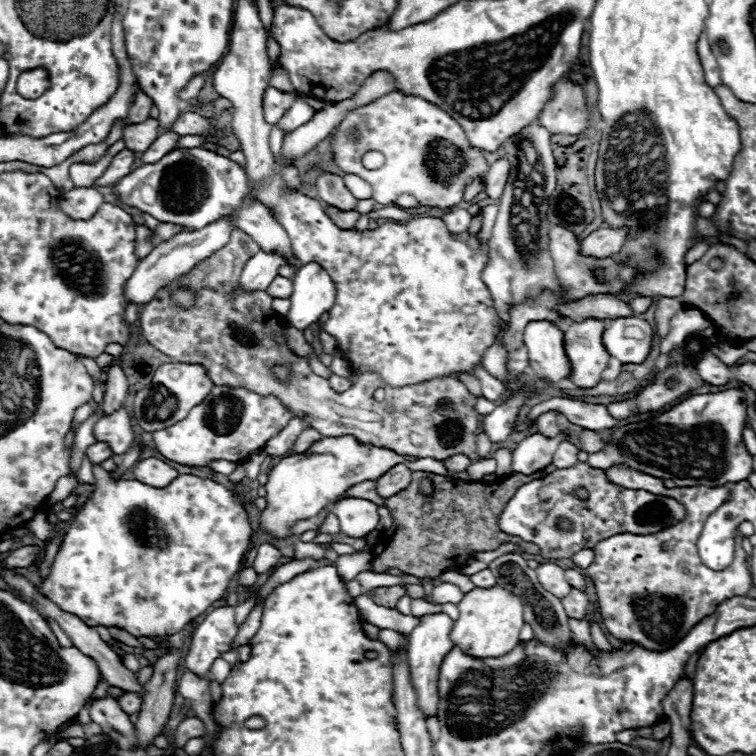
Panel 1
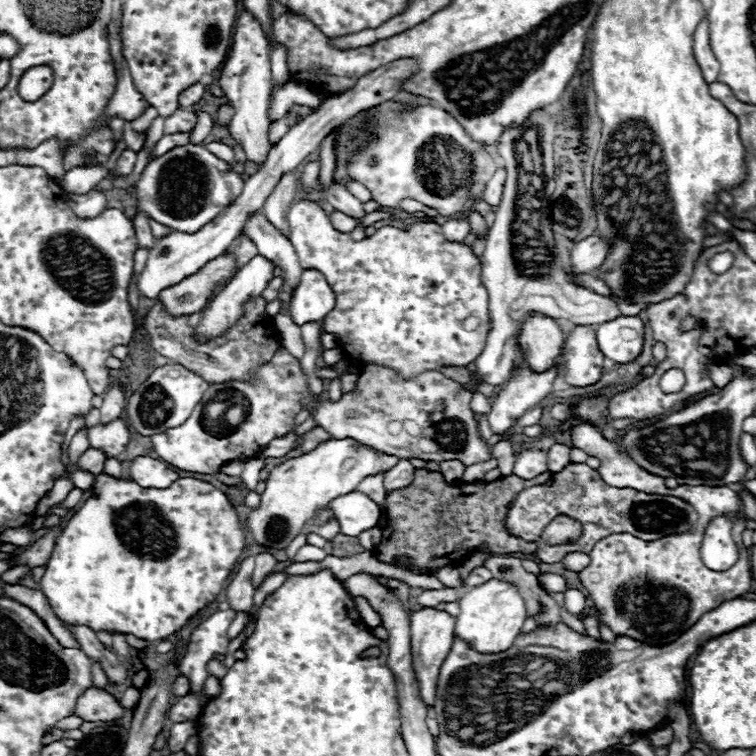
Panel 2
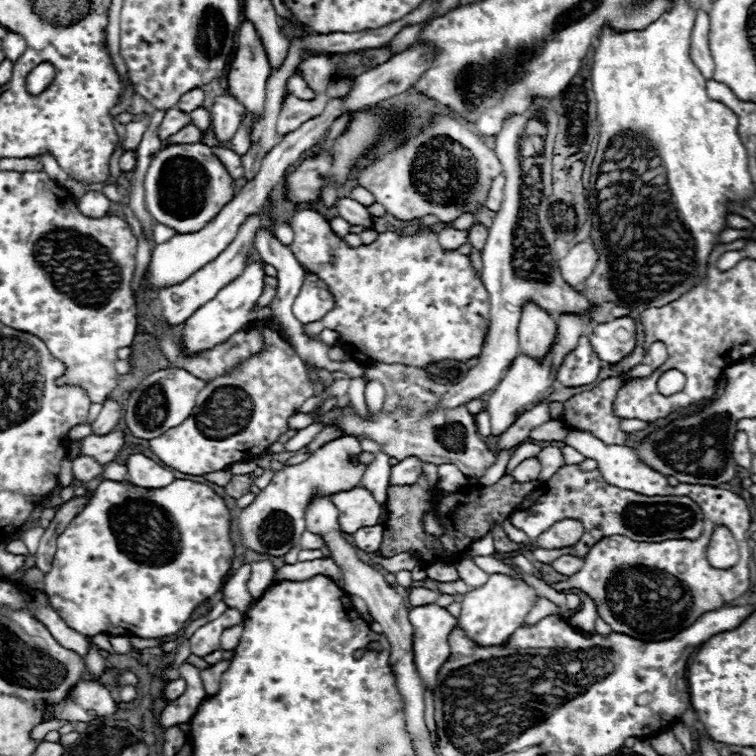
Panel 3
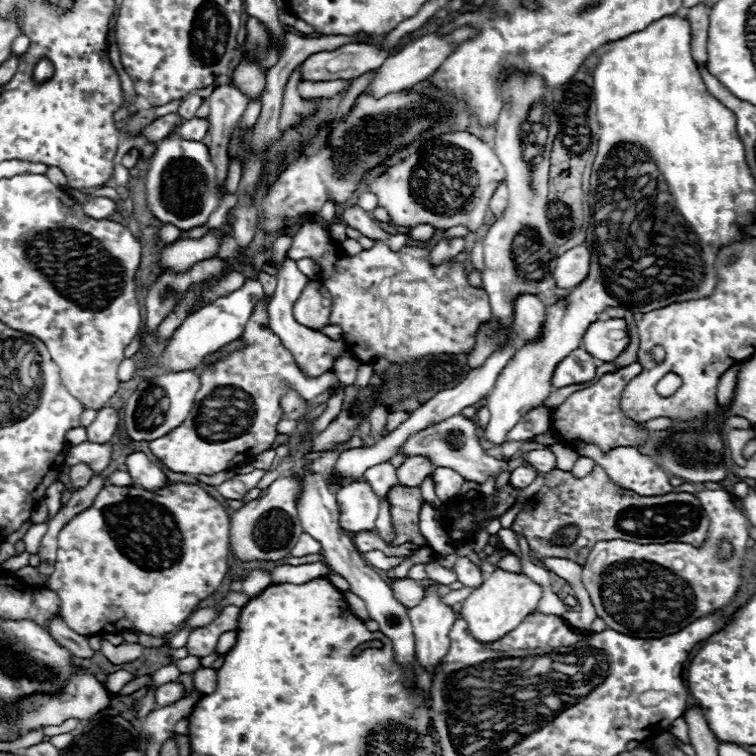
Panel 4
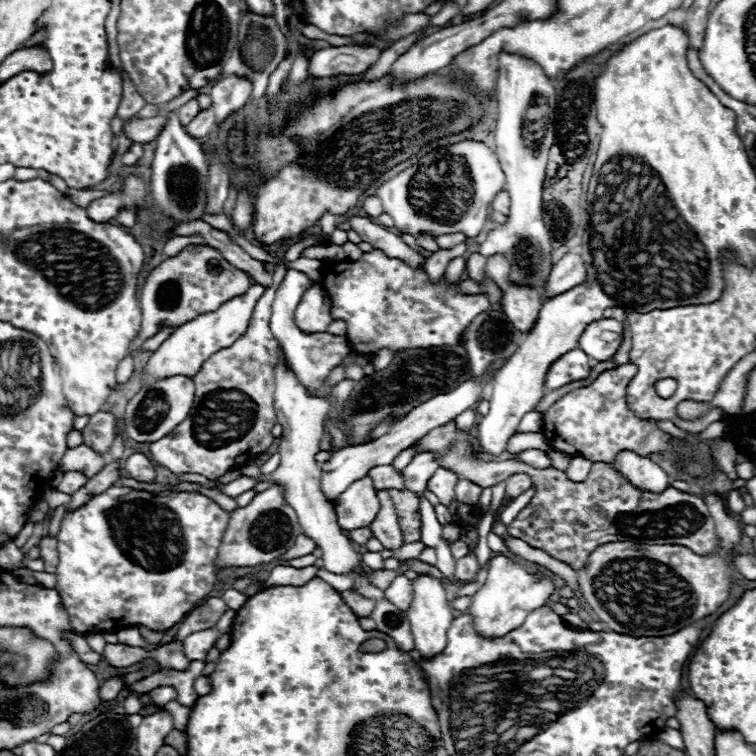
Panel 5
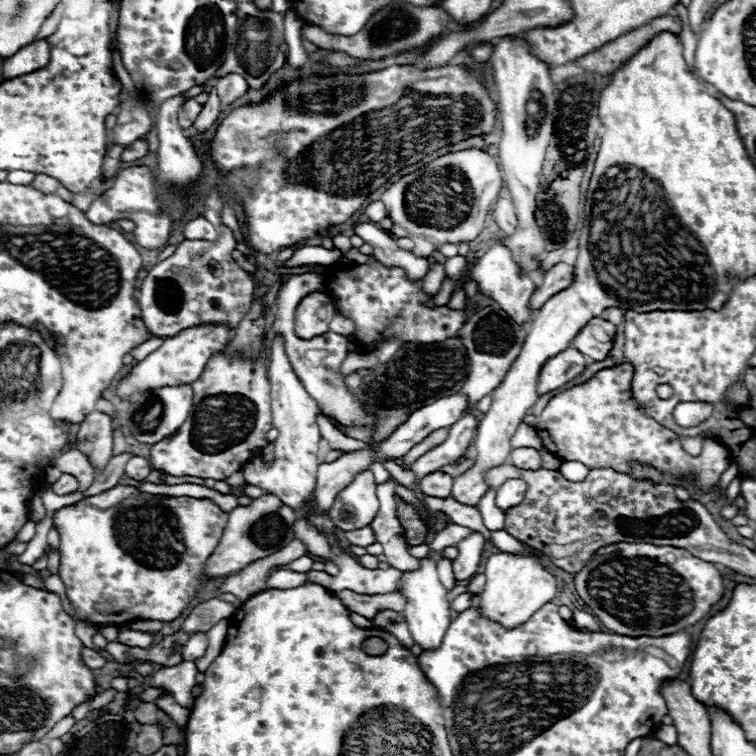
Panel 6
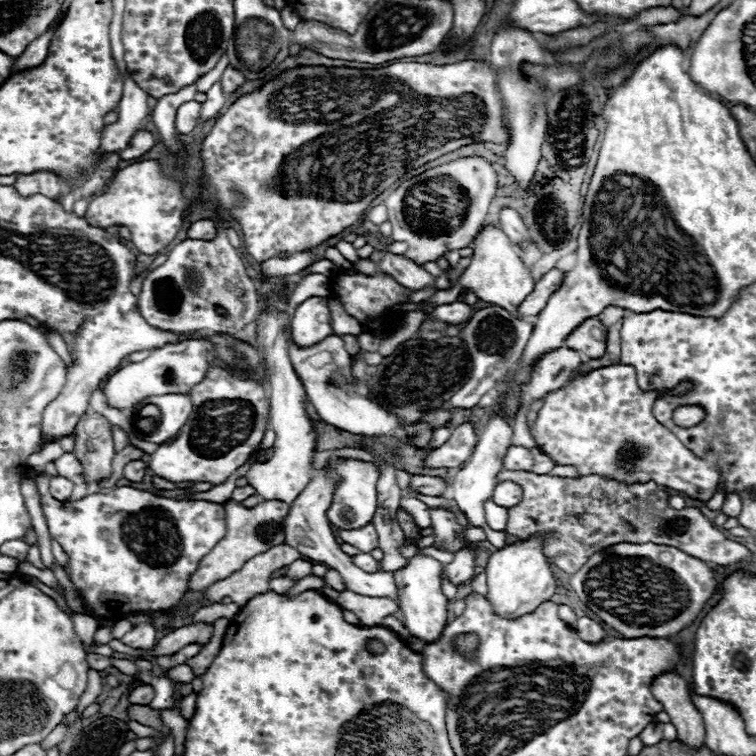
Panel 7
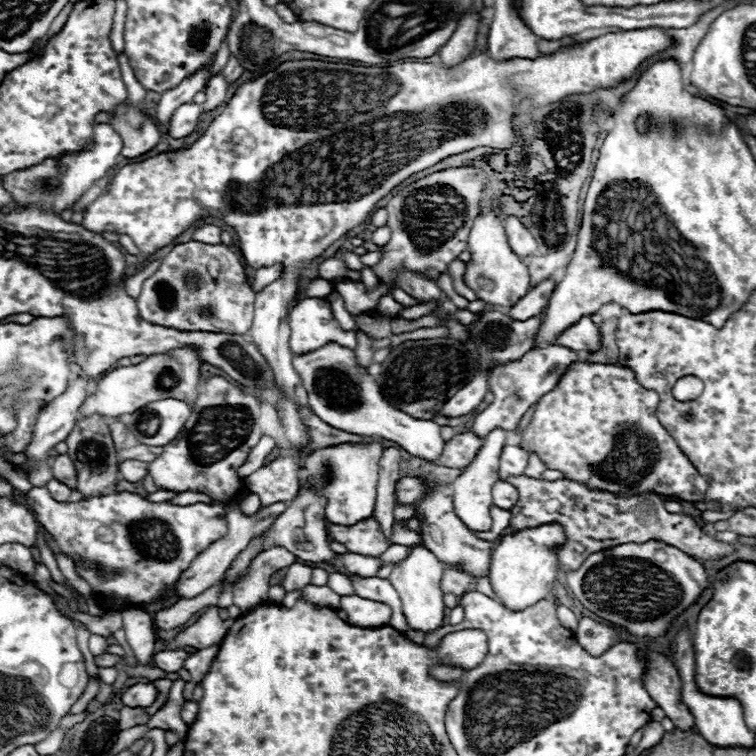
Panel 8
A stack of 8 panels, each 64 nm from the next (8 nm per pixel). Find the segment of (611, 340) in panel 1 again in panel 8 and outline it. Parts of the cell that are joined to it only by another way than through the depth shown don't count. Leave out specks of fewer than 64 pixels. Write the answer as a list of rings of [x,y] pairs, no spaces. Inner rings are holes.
[[[586,316],[586,318],[580,318],[576,324],[572,324],[570,328],[566,328],[562,334],[558,334],[556,342],[574,352],[598,350],[600,348],[600,332],[598,332],[598,326],[592,324],[592,320]]]

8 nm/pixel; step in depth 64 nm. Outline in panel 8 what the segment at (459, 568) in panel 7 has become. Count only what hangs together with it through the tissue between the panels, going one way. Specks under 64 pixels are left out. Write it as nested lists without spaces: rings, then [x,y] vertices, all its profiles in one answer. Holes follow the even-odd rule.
[[[446,568],[444,576],[442,576],[442,582],[440,582],[440,590],[442,590],[442,594],[464,596],[472,582],[474,580],[468,574],[464,574],[460,570],[454,570],[454,568]]]

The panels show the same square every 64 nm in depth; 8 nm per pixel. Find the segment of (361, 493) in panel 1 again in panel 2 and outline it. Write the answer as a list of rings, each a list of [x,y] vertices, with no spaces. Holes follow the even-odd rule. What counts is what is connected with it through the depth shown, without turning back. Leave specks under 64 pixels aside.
[[[384,472],[374,474],[374,476],[366,476],[356,490],[362,490],[364,494],[368,494],[370,498],[374,498],[374,502],[378,502],[380,506],[386,504],[386,490],[384,490]]]

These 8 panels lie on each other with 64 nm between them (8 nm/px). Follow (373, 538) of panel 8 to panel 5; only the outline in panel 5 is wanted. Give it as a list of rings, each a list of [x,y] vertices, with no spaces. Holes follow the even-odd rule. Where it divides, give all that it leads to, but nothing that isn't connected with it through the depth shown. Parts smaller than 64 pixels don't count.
[[[358,528],[358,530],[350,530],[350,532],[346,532],[348,534],[348,538],[352,540],[352,542],[356,542],[356,544],[366,544],[370,538],[372,538],[372,532],[370,532],[370,528]]]

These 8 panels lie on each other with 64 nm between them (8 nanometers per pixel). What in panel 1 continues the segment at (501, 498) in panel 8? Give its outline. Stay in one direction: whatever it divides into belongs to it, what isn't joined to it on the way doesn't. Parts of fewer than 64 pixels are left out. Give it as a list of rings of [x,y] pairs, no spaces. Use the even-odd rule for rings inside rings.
[[[542,434],[528,436],[512,452],[514,454],[512,470],[518,474],[526,474],[526,476],[544,470],[552,462],[552,454],[562,440],[564,440],[562,434],[558,434],[554,440],[548,440]]]

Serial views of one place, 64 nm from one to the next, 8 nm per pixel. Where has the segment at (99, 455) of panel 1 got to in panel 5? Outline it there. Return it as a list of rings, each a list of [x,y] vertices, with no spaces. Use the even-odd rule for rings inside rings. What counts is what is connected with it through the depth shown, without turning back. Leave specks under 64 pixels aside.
[[[64,472],[62,474],[62,480],[60,480],[60,484],[58,484],[56,490],[58,492],[64,492],[64,494],[74,494],[84,484],[86,484],[86,478],[80,472]]]

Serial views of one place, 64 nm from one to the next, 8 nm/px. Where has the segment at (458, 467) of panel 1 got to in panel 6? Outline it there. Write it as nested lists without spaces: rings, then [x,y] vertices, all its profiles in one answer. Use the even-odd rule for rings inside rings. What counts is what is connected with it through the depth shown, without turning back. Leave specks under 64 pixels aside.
[[[432,472],[432,474],[424,476],[418,484],[420,484],[420,490],[426,496],[448,498],[450,496],[450,490],[452,490],[452,476],[444,474],[444,472]]]

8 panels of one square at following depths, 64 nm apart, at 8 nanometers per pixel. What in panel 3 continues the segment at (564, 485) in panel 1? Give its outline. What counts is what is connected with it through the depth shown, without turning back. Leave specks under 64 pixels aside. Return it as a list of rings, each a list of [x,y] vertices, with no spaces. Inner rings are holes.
[[[562,466],[554,476],[554,482],[550,482],[550,490],[554,490],[554,494],[546,492],[544,486],[540,486],[538,490],[530,492],[522,504],[518,504],[518,508],[512,512],[512,524],[514,528],[518,530],[524,530],[530,538],[530,542],[534,544],[536,538],[552,524],[564,520],[564,518],[570,518],[570,520],[578,520],[582,522],[584,526],[584,534],[582,538],[574,544],[574,546],[568,546],[568,548],[554,548],[554,550],[546,550],[546,548],[534,548],[532,550],[532,556],[538,560],[538,562],[552,562],[564,554],[570,554],[570,556],[576,556],[576,558],[584,558],[590,548],[602,540],[602,538],[608,538],[608,536],[628,536],[630,540],[636,540],[636,542],[664,542],[664,540],[696,540],[700,538],[702,534],[702,528],[704,528],[704,514],[702,510],[698,508],[698,504],[688,498],[688,496],[642,496],[642,494],[636,494],[632,490],[622,490],[622,488],[616,488],[616,486],[610,486],[604,478],[602,478],[602,472],[596,468],[592,472],[580,472],[578,466]]]

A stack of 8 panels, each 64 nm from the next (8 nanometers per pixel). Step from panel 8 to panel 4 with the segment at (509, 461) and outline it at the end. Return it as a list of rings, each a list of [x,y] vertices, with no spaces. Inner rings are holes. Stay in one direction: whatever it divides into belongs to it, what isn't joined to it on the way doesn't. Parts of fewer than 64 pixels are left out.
[[[538,448],[538,450],[528,452],[526,460],[528,460],[538,472],[544,472],[544,474],[556,468],[556,458],[554,458],[554,454],[552,454],[548,448]]]

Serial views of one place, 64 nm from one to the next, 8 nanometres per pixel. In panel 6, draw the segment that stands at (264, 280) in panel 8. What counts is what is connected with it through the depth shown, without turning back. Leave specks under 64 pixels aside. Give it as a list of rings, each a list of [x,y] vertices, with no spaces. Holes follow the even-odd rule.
[[[304,246],[294,250],[294,256],[280,268],[302,268],[308,264],[336,264],[342,256],[340,250],[326,250],[322,246]]]

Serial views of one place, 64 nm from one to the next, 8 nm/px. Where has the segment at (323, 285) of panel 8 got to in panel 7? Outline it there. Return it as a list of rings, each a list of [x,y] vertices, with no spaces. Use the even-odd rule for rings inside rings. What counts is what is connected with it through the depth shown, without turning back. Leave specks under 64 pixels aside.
[[[310,274],[310,276],[302,278],[298,282],[298,286],[290,292],[286,312],[288,312],[288,316],[292,316],[292,312],[298,306],[298,302],[304,302],[306,298],[312,298],[312,296],[328,298],[330,294],[332,294],[332,290],[330,290],[330,278],[326,278],[322,274]]]

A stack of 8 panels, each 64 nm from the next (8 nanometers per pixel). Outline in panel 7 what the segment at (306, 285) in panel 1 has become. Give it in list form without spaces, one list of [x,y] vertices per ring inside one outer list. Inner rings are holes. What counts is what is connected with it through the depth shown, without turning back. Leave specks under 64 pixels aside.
[[[308,298],[292,314],[292,342],[300,348],[314,346],[332,336],[328,298]]]

